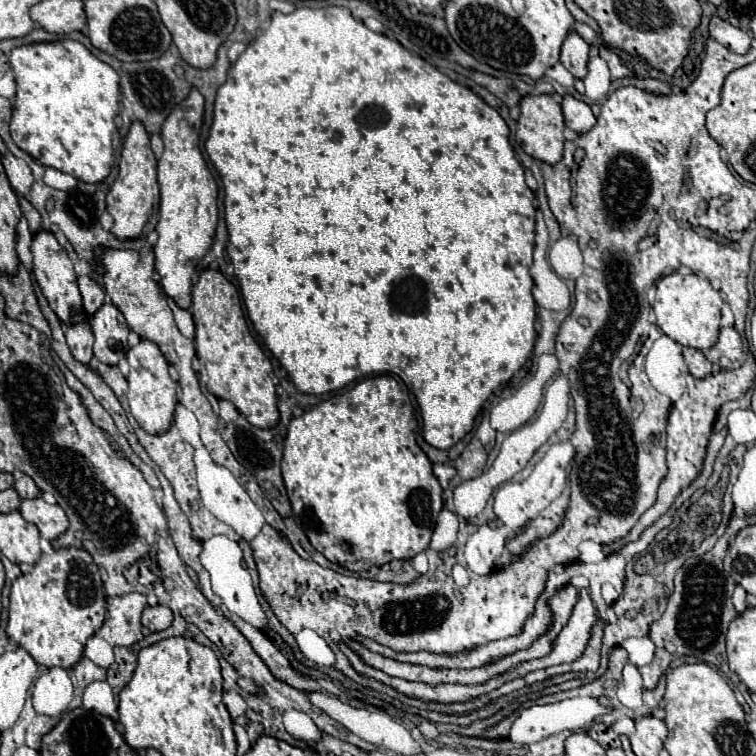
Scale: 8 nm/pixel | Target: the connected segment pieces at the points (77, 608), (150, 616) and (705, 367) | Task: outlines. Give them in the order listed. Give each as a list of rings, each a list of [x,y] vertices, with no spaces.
[[[57,549],[51,555],[41,555],[41,559],[35,563],[33,571],[27,575],[17,577],[17,581],[11,587],[11,603],[9,603],[9,625],[7,635],[29,655],[45,667],[63,667],[71,669],[81,657],[83,647],[87,639],[101,629],[105,619],[105,591],[103,581],[99,575],[97,565],[93,563],[93,557],[85,549]]]
[[[163,605],[147,607],[143,611],[141,623],[143,623],[143,627],[147,627],[153,633],[155,631],[163,631],[163,629],[167,629],[173,623],[173,611],[169,607],[163,607]]]
[[[683,347],[683,357],[685,357],[685,363],[689,367],[689,373],[697,379],[703,379],[707,377],[711,371],[713,371],[713,365],[711,361],[697,349],[691,349],[691,347]]]

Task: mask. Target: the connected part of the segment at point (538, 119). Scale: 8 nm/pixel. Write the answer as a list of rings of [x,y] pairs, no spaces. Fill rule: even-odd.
[[[529,95],[521,101],[521,117],[517,121],[517,141],[521,143],[521,149],[531,155],[537,161],[543,161],[547,165],[555,165],[563,157],[563,137],[565,123],[561,107],[553,101],[551,95]]]

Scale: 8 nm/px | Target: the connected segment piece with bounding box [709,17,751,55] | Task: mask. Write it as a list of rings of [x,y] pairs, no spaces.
[[[713,17],[713,19],[711,19],[709,31],[711,31],[711,37],[713,37],[713,39],[717,39],[723,47],[727,47],[727,49],[733,51],[733,53],[745,55],[745,53],[751,49],[751,39],[749,39],[749,35],[747,35],[745,31],[741,31],[739,27],[733,27],[731,23],[721,21],[719,17]]]

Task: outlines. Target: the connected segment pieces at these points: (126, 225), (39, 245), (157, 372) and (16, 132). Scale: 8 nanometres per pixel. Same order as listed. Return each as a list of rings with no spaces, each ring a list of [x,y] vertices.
[[[133,123],[125,143],[123,153],[119,161],[119,174],[107,193],[107,211],[113,217],[111,233],[123,241],[123,239],[135,239],[141,235],[145,223],[149,221],[153,209],[159,203],[159,183],[157,183],[157,161],[149,147],[149,133],[141,123]]]
[[[41,231],[33,237],[33,245],[31,245],[31,253],[33,253],[33,275],[49,303],[49,307],[53,307],[55,315],[63,321],[63,323],[81,323],[81,293],[77,287],[77,273],[73,271],[73,261],[69,259],[65,247],[61,247],[55,239],[53,233]]]
[[[141,341],[137,347],[129,349],[127,363],[131,367],[131,373],[127,379],[129,381],[127,399],[129,399],[131,415],[141,425],[141,429],[147,431],[149,435],[161,435],[169,431],[173,423],[173,411],[177,407],[177,383],[169,375],[169,363],[165,361],[163,353],[155,343]]]
[[[55,41],[21,45],[11,51],[11,69],[17,81],[17,97],[11,119],[11,139],[19,149],[35,157],[41,165],[73,175],[83,183],[103,181],[113,165],[113,137],[118,134],[115,118],[119,113],[119,75],[99,61],[79,41]]]

